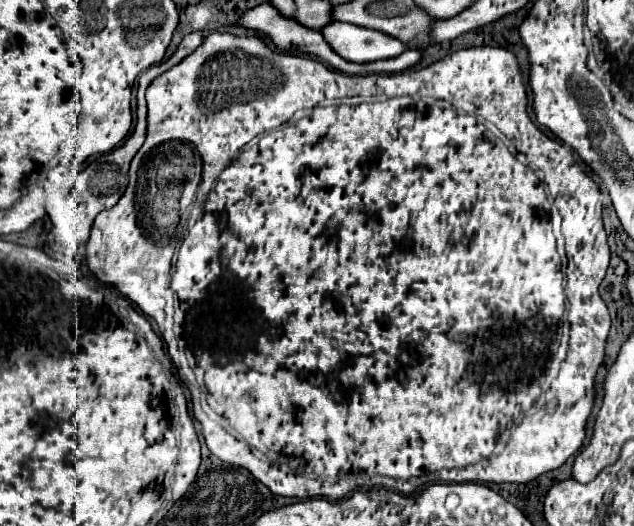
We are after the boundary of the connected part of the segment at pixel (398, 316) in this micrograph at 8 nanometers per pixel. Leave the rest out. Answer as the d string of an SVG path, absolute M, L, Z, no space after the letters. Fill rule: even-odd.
M210 33L194 53L150 83L146 89L146 101L146 141L132 159L130 183L124 195L112 209L96 215L92 223L90 239L86 243L86 263L100 281L114 285L124 297L134 301L148 317L152 317L164 339L166 333L172 333L172 319L164 311L164 293L172 287L176 297L176 337L174 341L172 337L166 339L168 353L172 355L178 375L192 395L194 419L200 423L204 441L212 455L248 469L276 495L298 499L328 497L338 501L360 488L384 487L400 493L414 493L422 485L434 481L528 483L546 471L558 469L582 447L586 437L584 425L592 409L594 375L604 361L604 345L610 331L610 315L598 295L598 285L602 283L610 261L610 249L602 225L602 197L598 185L574 163L572 149L546 137L530 121L526 113L528 99L524 77L510 51L502 47L468 47L434 61L424 69L362 77L334 71L304 55L278 53L266 47L258 35L234 37L230 33ZM144 155L202 155L202 183L214 183L212 197L206 197L200 219L182 239L174 273L174 249L170 249L170 245L158 247L148 243L136 225L136 171ZM376 219L380 219L380 251L376 251ZM566 297L570 301L570 311L564 317L564 324L568 322L569 328L562 330L569 329L570 335L558 342ZM216 321L224 321L224 343L222 337L216 337L216 327L220 327ZM552 357L559 361L560 373L549 372ZM542 381L552 383L546 391L546 405L540 400L540 391L544 391L540 387Z

